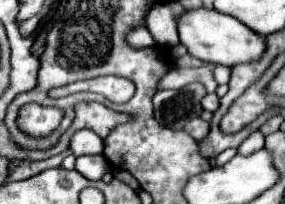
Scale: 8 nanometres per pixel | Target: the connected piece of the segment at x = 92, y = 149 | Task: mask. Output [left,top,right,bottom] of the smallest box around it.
[69,129,102,157]

